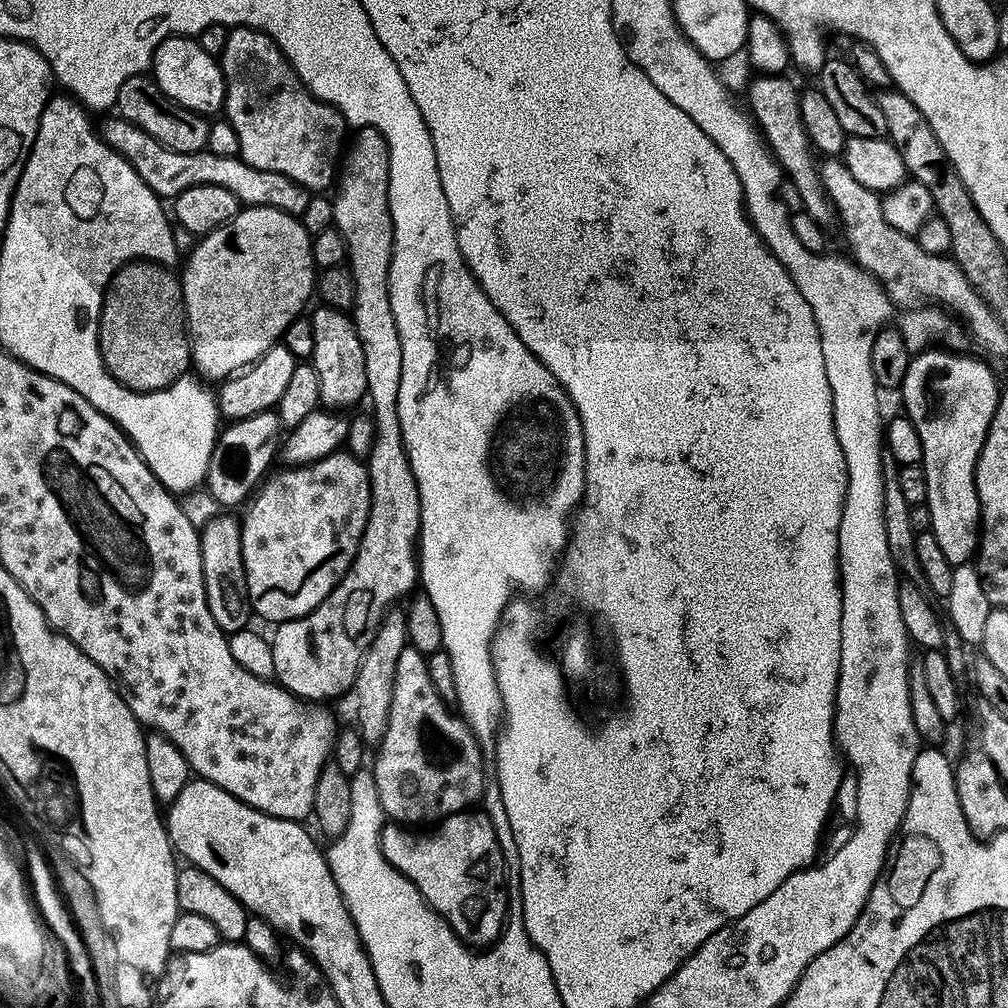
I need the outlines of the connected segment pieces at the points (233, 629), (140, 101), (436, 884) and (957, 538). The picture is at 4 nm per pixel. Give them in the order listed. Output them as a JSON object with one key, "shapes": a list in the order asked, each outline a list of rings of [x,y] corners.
{"shapes":[[[[220,514],[209,522],[205,528],[199,529],[200,549],[202,550],[202,566],[204,567],[204,588],[208,591],[208,605],[210,614],[214,614],[214,622],[225,634],[240,634],[245,631],[250,617],[248,602],[248,587],[244,577],[244,559],[242,558],[242,538],[240,537],[240,520],[232,514]]],[[[151,75],[126,78],[126,82],[122,82],[122,90],[118,90],[115,111],[119,119],[128,120],[134,126],[146,130],[150,138],[154,138],[171,152],[203,152],[208,147],[209,121],[166,98]]],[[[465,810],[447,816],[431,830],[411,832],[410,829],[411,827],[395,822],[385,823],[380,831],[380,849],[383,855],[385,852],[392,852],[392,856],[385,856],[386,862],[390,862],[394,870],[401,872],[420,891],[428,906],[452,927],[452,931],[465,944],[475,945],[475,940],[485,940],[485,945],[488,946],[495,944],[504,931],[504,921],[508,918],[508,884],[506,879],[504,880],[506,857],[502,854],[496,831],[487,812]]],[[[916,352],[906,370],[904,384],[898,389],[904,395],[903,411],[914,422],[918,438],[922,438],[922,463],[926,474],[927,503],[930,506],[930,522],[942,554],[954,566],[967,564],[977,555],[980,543],[980,503],[976,489],[976,463],[994,410],[1000,401],[1001,385],[996,376],[980,360],[972,356],[959,356],[956,352]]]]}

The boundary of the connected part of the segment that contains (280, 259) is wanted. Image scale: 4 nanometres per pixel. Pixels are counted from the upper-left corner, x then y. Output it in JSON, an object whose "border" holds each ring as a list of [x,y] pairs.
{"border":[[[244,206],[227,224],[195,241],[196,249],[184,264],[182,283],[192,364],[205,381],[223,382],[253,364],[283,337],[292,320],[304,312],[304,303],[311,292],[313,295],[318,272],[312,263],[312,236],[300,223],[297,217],[277,208]]]}

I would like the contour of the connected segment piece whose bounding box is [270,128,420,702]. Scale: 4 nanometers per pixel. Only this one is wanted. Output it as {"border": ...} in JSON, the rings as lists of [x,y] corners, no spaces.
{"border":[[[357,128],[347,145],[346,151],[342,156],[342,163],[338,168],[338,179],[334,184],[334,193],[336,197],[332,200],[332,220],[331,223],[344,235],[344,241],[348,247],[347,267],[350,269],[354,278],[356,287],[356,297],[350,309],[352,325],[358,330],[358,342],[362,342],[362,358],[366,362],[366,386],[368,387],[366,396],[370,401],[372,399],[372,408],[370,415],[376,424],[376,433],[374,434],[374,446],[370,454],[366,457],[366,467],[368,469],[368,481],[372,484],[372,501],[370,502],[370,514],[366,522],[366,530],[360,539],[360,545],[356,551],[356,556],[352,559],[352,565],[348,567],[348,572],[336,583],[336,589],[330,593],[326,599],[308,616],[300,616],[296,620],[285,620],[275,625],[276,633],[270,636],[270,668],[276,671],[274,675],[275,683],[293,696],[307,700],[309,702],[329,702],[335,696],[340,696],[344,691],[351,689],[356,683],[356,671],[360,665],[360,659],[364,656],[364,651],[370,646],[370,642],[376,637],[378,626],[384,620],[384,613],[393,607],[392,604],[399,596],[404,596],[412,587],[418,584],[418,548],[417,540],[420,535],[420,495],[416,479],[412,473],[412,467],[408,461],[408,452],[404,448],[404,439],[402,438],[402,426],[398,418],[398,386],[402,386],[402,342],[398,338],[398,322],[394,322],[394,310],[390,310],[390,290],[388,289],[388,279],[390,278],[390,258],[392,257],[392,247],[396,239],[394,238],[394,226],[392,225],[392,215],[388,205],[388,183],[390,182],[390,162],[388,161],[388,147],[386,138],[376,128]]]}

